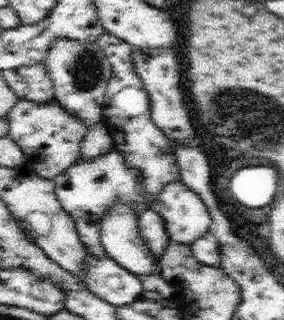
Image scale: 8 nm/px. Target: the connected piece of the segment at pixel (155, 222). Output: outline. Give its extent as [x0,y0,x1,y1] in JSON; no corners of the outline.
[140,207,172,260]

